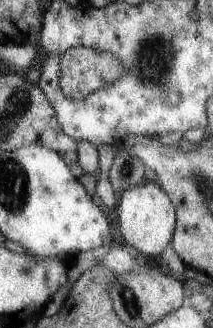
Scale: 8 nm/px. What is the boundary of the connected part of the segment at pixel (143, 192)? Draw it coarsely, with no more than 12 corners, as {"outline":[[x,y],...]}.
{"outline":[[153,182],[119,193],[127,244],[158,256],[170,244],[175,206]]}

